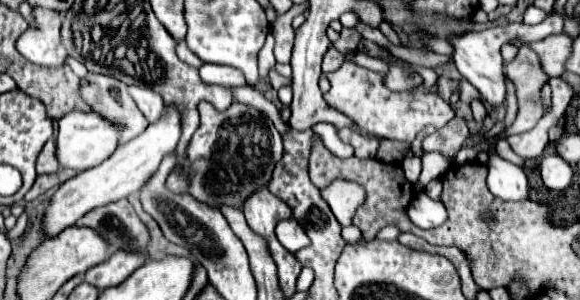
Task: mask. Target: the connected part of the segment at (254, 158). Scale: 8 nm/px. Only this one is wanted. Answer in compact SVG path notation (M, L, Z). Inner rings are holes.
M200 101L198 111L200 127L188 145L188 155L182 159L180 169L168 177L168 189L176 193L186 191L214 207L242 207L250 193L268 183L272 167L282 157L282 137L268 115L236 101L226 111L218 111L208 101Z

